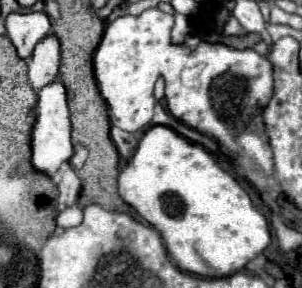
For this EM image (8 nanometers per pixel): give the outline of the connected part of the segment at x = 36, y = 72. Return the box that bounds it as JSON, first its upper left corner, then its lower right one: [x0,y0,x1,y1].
[28,35,60,93]

